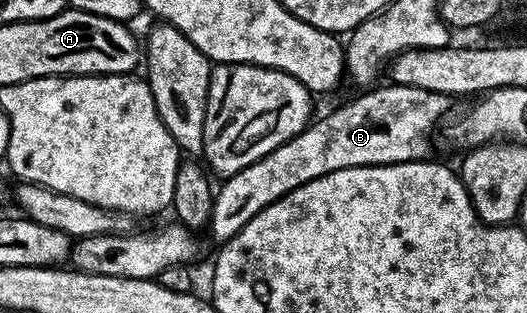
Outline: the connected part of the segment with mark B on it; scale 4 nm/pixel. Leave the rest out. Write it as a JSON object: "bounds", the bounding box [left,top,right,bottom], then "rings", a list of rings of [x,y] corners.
{"bounds":[208,84,451,243],"rings":[[[385,84],[379,90],[367,89],[359,98],[346,102],[343,106],[335,108],[331,114],[326,114],[322,119],[311,121],[305,130],[301,130],[294,138],[289,138],[280,148],[268,152],[259,162],[252,163],[248,168],[229,175],[221,187],[217,187],[214,195],[214,207],[208,227],[218,237],[219,243],[224,243],[248,220],[252,220],[264,208],[268,208],[276,200],[280,200],[288,192],[308,184],[308,180],[316,180],[328,172],[336,172],[353,166],[391,166],[393,162],[413,162],[427,157],[430,150],[429,130],[439,125],[445,119],[451,109],[451,99],[445,94],[428,92],[424,88],[412,88],[411,86],[395,86]]]}

